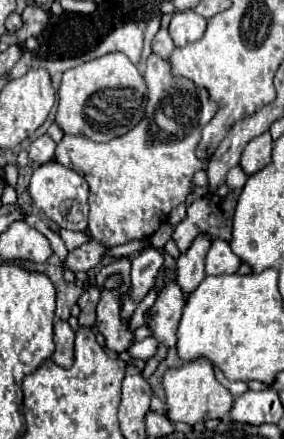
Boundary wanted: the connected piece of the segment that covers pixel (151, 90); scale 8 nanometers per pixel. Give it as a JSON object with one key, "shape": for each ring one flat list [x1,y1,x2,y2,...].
{"shape":[[154,52,146,60,144,80,148,86,148,104,146,104,144,118,138,122,138,126,134,130,130,130,128,134,114,138,106,144,92,142,90,138,84,138,84,136,68,136,66,134,62,138,62,142,56,146,54,160,76,170,90,184,88,232,94,240,102,242,108,248,126,244,126,242,138,240,138,238,150,238,160,228,160,224,168,220,168,214,172,212,172,208,176,208,178,204,186,204,186,198,194,190,192,176,196,170,202,168,202,162,194,154,194,150,200,142,200,132,218,112,216,102,210,98,210,94,204,88,196,86,188,78,174,76,170,62,160,58]]}

